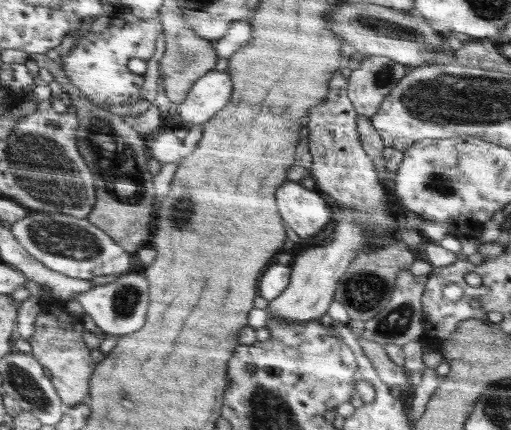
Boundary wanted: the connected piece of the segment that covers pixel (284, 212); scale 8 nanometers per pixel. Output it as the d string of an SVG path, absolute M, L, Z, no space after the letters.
M287 181L277 189L277 207L283 221L305 240L317 235L332 219L318 190L310 191L299 182Z

